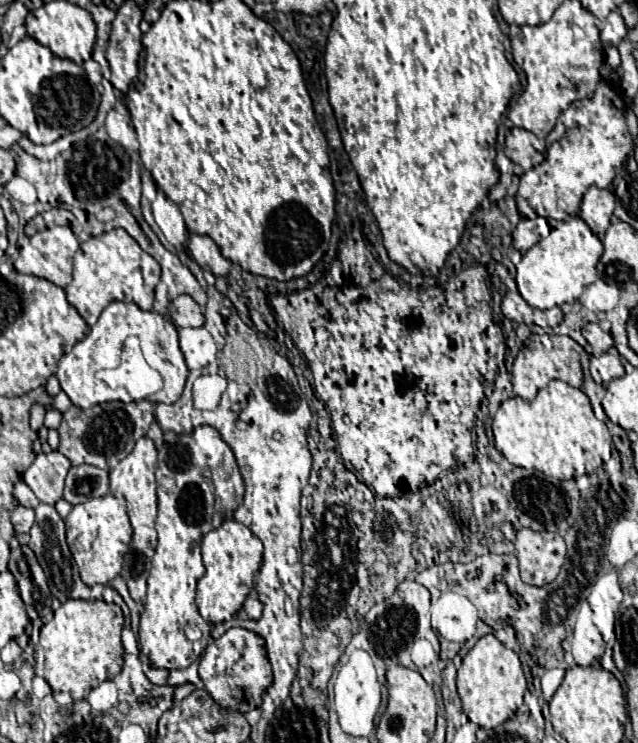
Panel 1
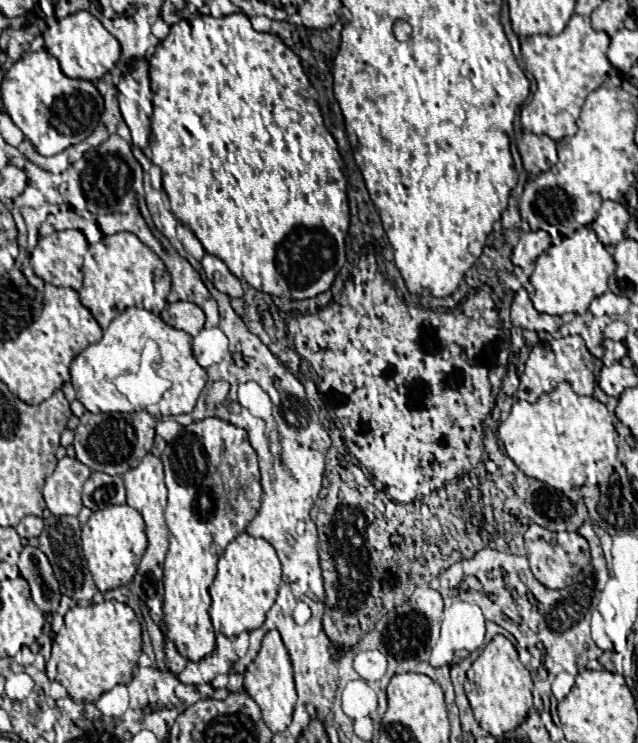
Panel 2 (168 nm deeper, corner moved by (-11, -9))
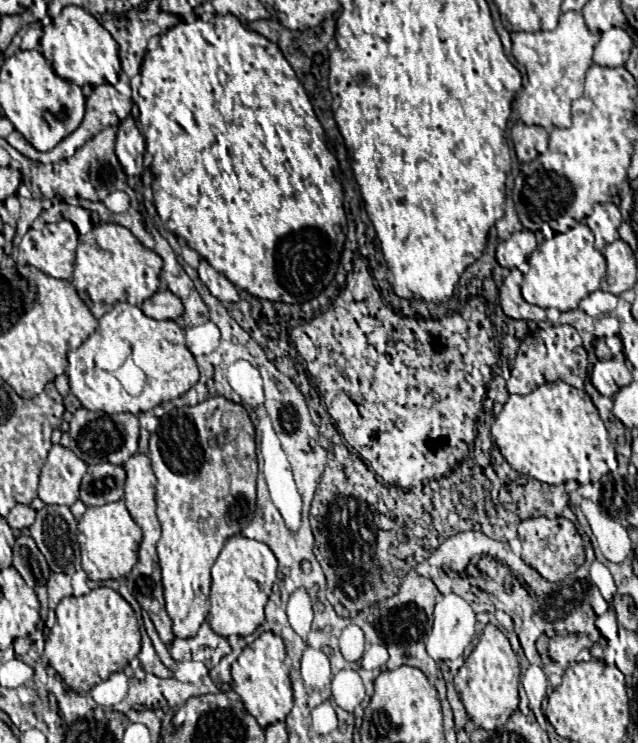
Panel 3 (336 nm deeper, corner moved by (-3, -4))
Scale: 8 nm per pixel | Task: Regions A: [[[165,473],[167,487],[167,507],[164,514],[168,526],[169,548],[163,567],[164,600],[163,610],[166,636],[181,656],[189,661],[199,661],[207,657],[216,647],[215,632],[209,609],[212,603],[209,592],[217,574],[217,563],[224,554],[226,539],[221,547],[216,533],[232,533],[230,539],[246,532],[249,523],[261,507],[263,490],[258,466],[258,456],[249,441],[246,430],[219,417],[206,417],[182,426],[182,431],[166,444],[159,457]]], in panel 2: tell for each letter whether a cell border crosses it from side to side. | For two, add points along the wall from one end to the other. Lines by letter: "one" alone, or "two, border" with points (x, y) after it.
A: one

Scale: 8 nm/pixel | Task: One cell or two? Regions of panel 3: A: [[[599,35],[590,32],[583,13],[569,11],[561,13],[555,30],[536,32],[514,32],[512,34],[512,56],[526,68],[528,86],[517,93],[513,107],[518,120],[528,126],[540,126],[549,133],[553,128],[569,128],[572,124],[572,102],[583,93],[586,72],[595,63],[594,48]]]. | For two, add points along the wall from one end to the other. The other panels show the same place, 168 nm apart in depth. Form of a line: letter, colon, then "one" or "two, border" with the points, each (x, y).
A: one

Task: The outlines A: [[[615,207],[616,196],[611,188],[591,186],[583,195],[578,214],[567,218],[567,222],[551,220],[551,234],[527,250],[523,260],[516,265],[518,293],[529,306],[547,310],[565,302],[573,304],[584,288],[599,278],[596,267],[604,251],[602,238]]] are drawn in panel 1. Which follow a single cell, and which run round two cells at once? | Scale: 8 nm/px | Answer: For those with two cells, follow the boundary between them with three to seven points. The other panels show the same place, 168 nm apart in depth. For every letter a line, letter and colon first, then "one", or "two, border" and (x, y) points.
A: two, border (578, 214), (588, 227), (601, 239)

